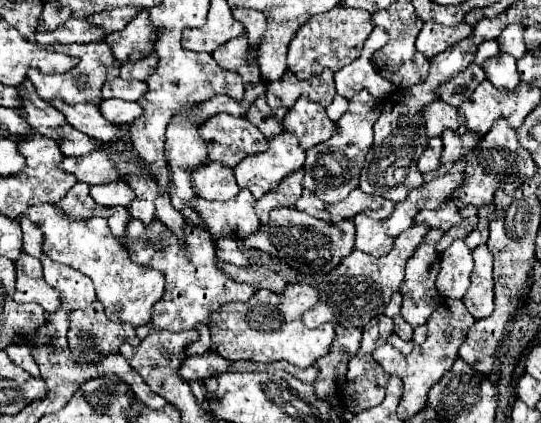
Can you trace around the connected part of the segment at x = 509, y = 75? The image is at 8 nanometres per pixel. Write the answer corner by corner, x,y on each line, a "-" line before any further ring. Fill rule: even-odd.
499,54
485,62
483,66
489,82
499,90
515,90
519,86
519,72
515,66
515,58
509,54

